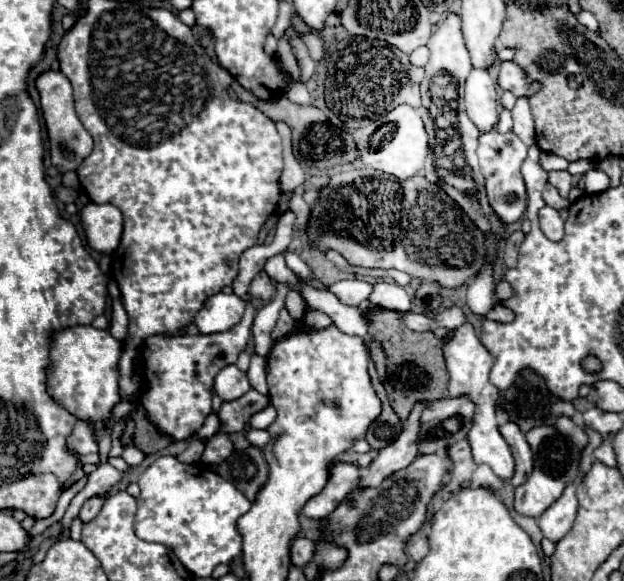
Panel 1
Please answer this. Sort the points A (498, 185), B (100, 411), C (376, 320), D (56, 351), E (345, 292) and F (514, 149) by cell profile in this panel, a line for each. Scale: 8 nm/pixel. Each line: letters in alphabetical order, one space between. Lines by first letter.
A F
B D
C
E

